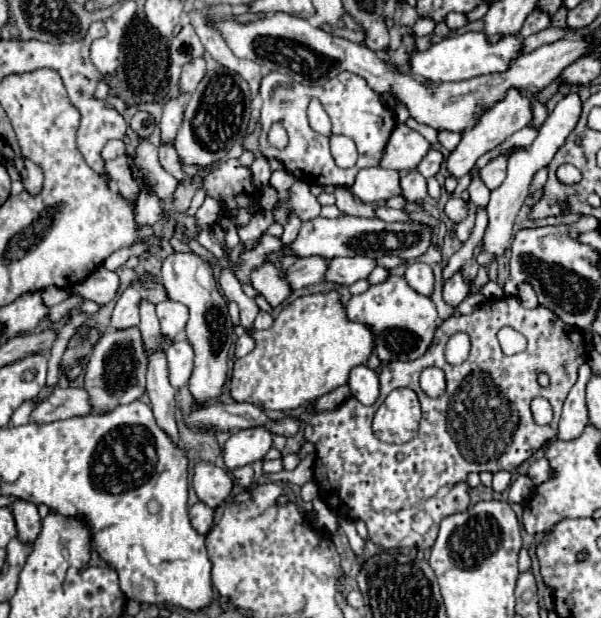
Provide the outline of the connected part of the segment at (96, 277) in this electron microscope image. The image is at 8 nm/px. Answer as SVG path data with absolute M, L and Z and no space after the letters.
M98 267L94 273L90 273L84 281L72 287L72 293L82 295L88 301L96 301L100 305L106 305L116 297L120 289L120 279L114 271L108 271L104 267Z

